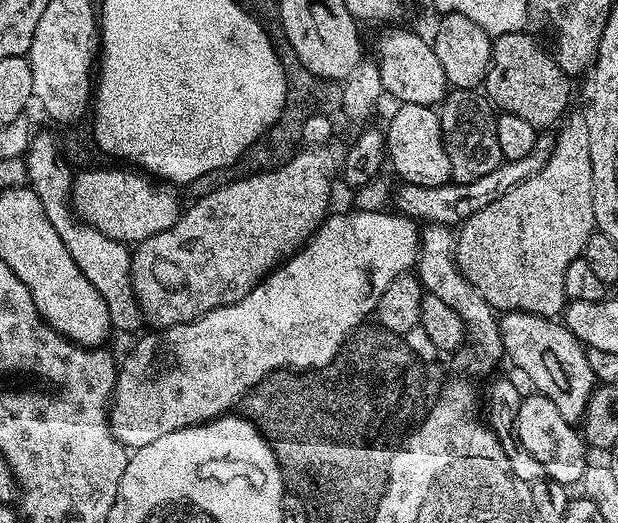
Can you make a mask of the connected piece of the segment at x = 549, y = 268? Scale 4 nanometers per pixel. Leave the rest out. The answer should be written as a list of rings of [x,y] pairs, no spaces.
[[[568,116],[562,122],[563,130],[558,130],[555,149],[552,151],[552,157],[545,163],[545,167],[537,175],[525,179],[519,186],[513,187],[512,190],[505,192],[499,199],[494,200],[487,207],[481,208],[473,214],[468,221],[462,222],[457,229],[457,240],[455,243],[455,261],[459,265],[459,269],[465,275],[473,287],[477,287],[477,291],[481,291],[481,295],[496,311],[510,311],[512,309],[520,309],[526,313],[536,313],[538,317],[554,318],[556,315],[562,314],[568,299],[563,288],[565,287],[565,271],[569,268],[569,263],[573,263],[573,259],[582,257],[583,248],[587,246],[587,241],[592,233],[596,232],[595,212],[593,211],[593,171],[591,170],[591,160],[589,159],[589,127],[587,126],[586,116],[579,117]]]

